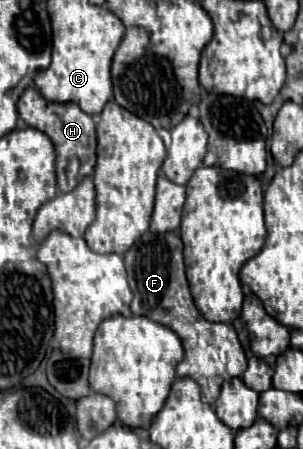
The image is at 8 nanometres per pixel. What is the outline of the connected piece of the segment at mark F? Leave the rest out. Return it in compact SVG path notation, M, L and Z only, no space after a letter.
M148 231L128 249L124 261L128 271L128 283L134 295L134 301L130 305L132 315L150 317L152 321L170 327L182 339L184 359L178 365L176 373L180 377L192 377L194 381L198 381L198 385L202 387L202 401L214 405L214 401L220 395L222 383L232 377L240 377L246 371L248 361L234 327L222 323L210 323L196 309L184 275L180 233Z

